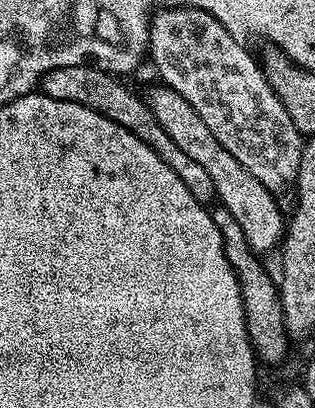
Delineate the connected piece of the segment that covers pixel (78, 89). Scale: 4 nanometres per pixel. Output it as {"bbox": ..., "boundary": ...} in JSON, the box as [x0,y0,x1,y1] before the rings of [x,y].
{"bbox":[41,63,216,206],"boundary":[[[89,63],[81,66],[61,66],[61,70],[53,70],[42,76],[41,92],[42,95],[57,98],[61,102],[77,102],[89,106],[93,110],[97,110],[97,114],[125,126],[125,130],[129,130],[134,136],[141,138],[141,142],[149,145],[163,159],[165,166],[169,166],[169,170],[173,170],[173,174],[177,174],[177,178],[181,178],[181,182],[185,182],[189,194],[193,194],[193,198],[197,198],[197,202],[207,206],[216,199],[213,178],[209,178],[209,173],[198,162],[193,162],[193,158],[189,158],[189,154],[183,153],[177,147],[177,142],[173,142],[173,138],[169,138],[169,134],[165,134],[165,130],[161,130],[146,99],[142,95],[138,96],[137,93],[130,92],[112,73],[104,72],[103,69],[96,68],[95,65]]]}

